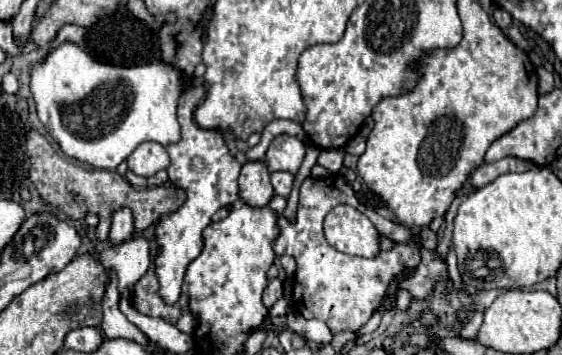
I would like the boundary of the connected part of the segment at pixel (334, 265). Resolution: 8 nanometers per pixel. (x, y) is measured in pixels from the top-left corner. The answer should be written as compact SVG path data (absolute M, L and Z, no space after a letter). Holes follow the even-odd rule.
M328 175L322 179L306 177L300 187L296 221L290 223L282 217L278 221L282 235L274 241L274 253L278 257L292 255L298 265L294 273L292 309L298 311L302 317L322 319L330 327L332 335L338 335L342 331L356 333L380 307L390 281L402 275L404 271L412 271L420 263L420 247L418 243L412 241L414 233L400 223L392 223L380 217L374 209L368 209L368 207L364 207L364 215L370 221L380 221L380 233L392 239L394 247L390 251L382 251L378 257L372 257L372 259L338 253L338 249L328 245L322 233L322 221L326 213L340 203L360 205L352 185L342 175ZM326 277L330 277L328 283L326 283Z

